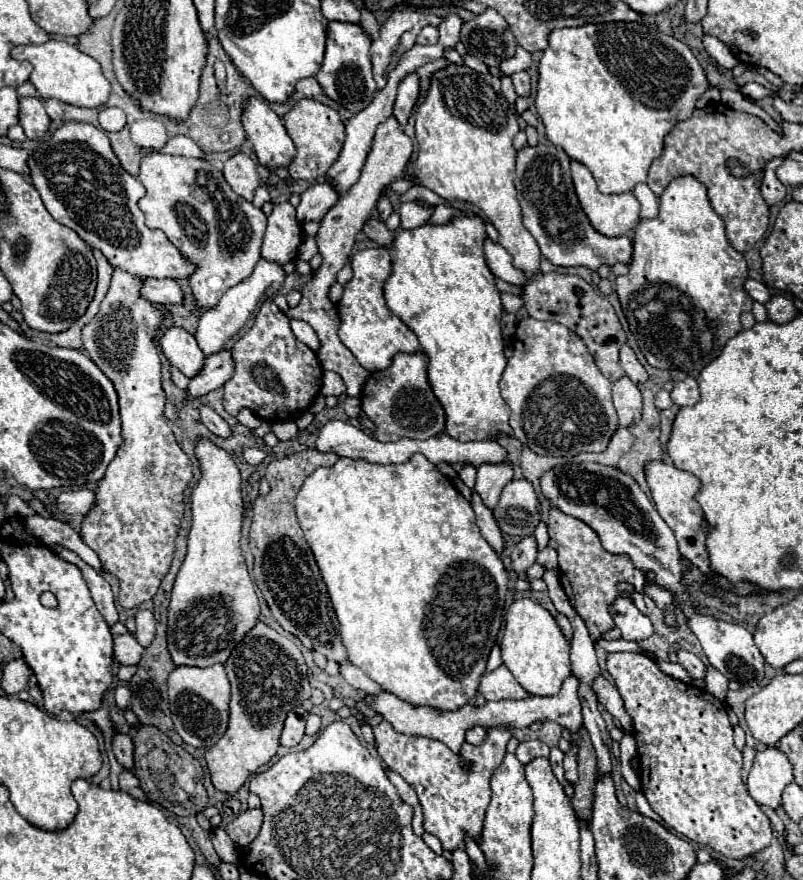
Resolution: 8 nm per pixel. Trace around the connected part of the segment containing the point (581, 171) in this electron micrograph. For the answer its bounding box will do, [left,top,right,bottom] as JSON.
[571,162,639,238]

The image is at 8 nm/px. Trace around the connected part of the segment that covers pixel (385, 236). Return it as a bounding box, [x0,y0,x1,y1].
[363,218,393,248]

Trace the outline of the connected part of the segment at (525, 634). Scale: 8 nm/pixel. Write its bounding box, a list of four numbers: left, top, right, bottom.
[501,598,571,696]

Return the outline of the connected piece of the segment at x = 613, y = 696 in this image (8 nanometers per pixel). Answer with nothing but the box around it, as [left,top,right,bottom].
[593,676,633,732]

